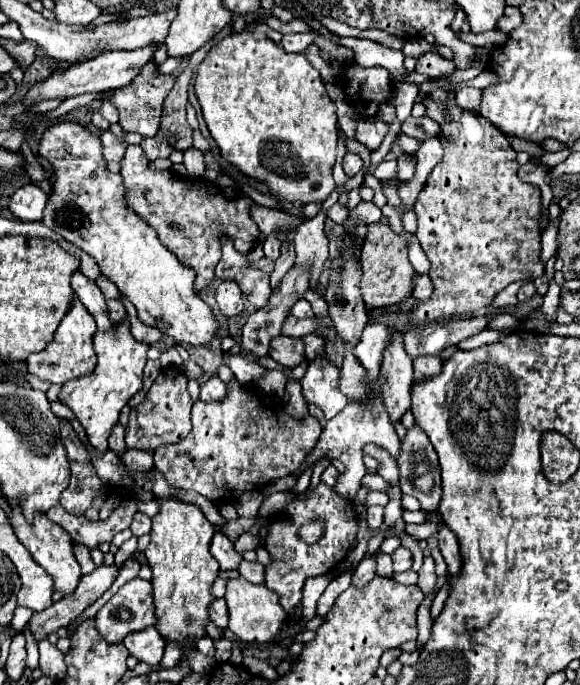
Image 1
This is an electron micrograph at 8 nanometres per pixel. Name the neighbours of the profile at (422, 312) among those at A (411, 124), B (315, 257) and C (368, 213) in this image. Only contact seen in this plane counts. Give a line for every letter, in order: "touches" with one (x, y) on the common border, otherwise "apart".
A: touches (436, 121)
B: apart
C: apart

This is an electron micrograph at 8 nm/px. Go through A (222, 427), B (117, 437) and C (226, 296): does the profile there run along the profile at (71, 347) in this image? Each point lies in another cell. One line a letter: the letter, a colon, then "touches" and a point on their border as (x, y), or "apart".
A: apart
B: apart
C: apart

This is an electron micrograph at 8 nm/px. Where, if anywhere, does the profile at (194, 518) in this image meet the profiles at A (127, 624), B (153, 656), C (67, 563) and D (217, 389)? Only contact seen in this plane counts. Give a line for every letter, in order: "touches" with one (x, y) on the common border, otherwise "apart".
A: touches (153, 602)
B: touches (159, 634)
C: apart
D: apart

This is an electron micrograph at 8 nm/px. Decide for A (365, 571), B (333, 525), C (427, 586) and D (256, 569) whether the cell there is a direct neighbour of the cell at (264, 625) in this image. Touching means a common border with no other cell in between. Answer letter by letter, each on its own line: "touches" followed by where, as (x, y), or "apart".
A: apart
B: touches (278, 597)
C: apart
D: touches (251, 581)

